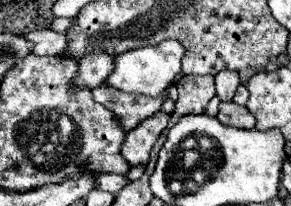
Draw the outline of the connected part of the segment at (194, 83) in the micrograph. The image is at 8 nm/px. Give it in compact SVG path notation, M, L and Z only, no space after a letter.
M184 76L180 80L176 110L170 116L168 128L172 128L186 114L202 114L214 92L214 76Z

